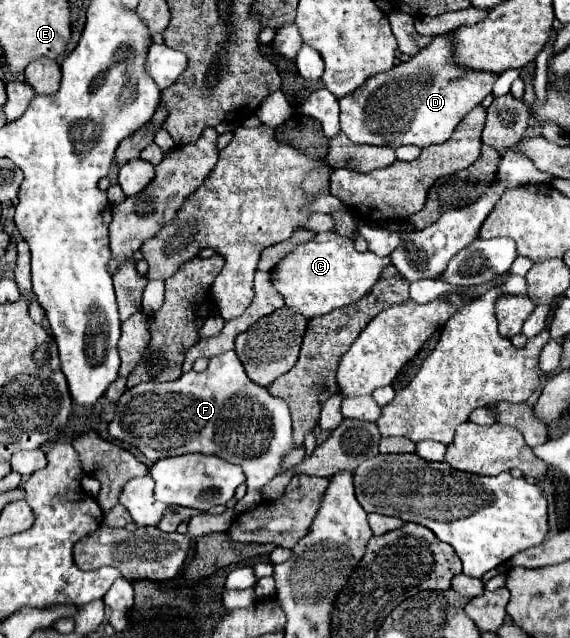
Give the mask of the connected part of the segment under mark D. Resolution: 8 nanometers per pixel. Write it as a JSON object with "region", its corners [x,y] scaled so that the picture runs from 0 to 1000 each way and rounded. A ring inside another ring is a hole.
{"region":[[[763,56],[753,72],[746,72],[735,85],[728,85],[721,94],[696,100],[689,110],[672,113],[668,119],[651,119],[637,135],[630,135],[623,144],[609,147],[595,157],[598,163],[598,207],[612,213],[623,226],[658,226],[658,229],[679,229],[679,226],[728,226],[735,232],[746,232],[753,226],[774,226],[781,223],[798,197],[809,191],[809,185],[844,163],[844,157],[861,147],[865,129],[872,119],[854,113],[830,113],[798,107],[791,100],[791,72],[781,56]]]}

